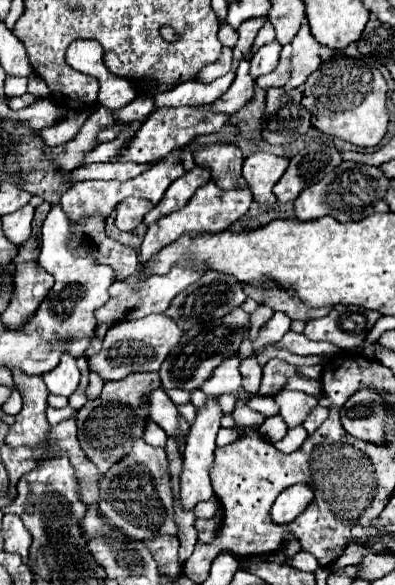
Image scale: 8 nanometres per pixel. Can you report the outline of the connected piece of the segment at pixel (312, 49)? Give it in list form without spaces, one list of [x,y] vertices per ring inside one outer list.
[[[307,20],[301,24],[301,28],[295,34],[291,46],[293,46],[293,54],[291,54],[291,78],[285,84],[285,90],[293,90],[293,88],[301,86],[307,80],[307,76],[311,72],[315,72],[319,68],[319,64],[321,64],[321,60],[319,60],[319,46],[321,44],[309,32]]]

